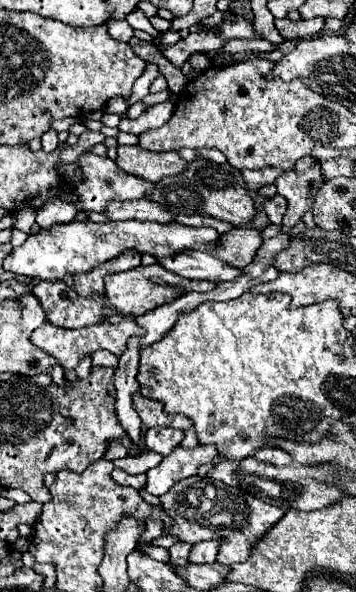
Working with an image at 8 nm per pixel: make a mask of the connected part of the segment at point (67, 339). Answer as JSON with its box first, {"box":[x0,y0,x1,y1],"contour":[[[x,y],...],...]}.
{"box":[30,322,144,370],"contour":[[[46,322],[32,332],[30,342],[34,342],[40,350],[54,356],[64,366],[64,370],[74,370],[78,360],[82,360],[82,356],[92,356],[100,348],[110,350],[116,356],[122,356],[130,336],[144,336],[144,328],[140,328],[136,322],[120,322],[120,324],[104,322],[104,324],[96,324],[96,326],[86,326],[80,330],[68,330],[68,328],[58,328],[58,326]]]}

